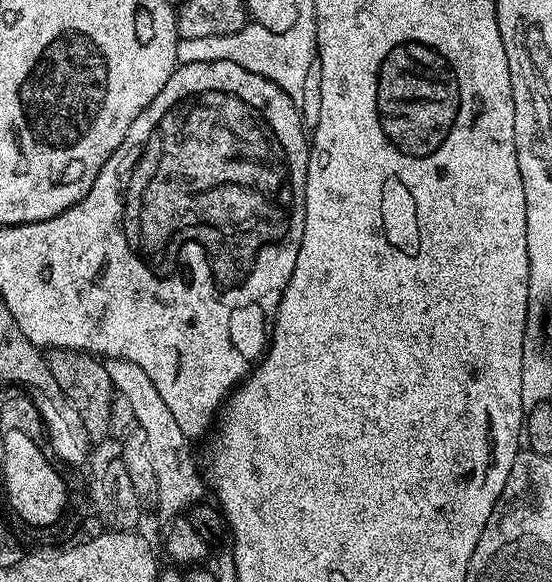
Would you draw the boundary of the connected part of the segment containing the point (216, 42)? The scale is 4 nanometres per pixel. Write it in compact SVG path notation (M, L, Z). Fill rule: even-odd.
M311 16L296 18L295 23L280 34L265 28L259 22L252 21L232 34L180 39L175 49L176 61L182 65L229 60L233 64L241 64L241 68L249 72L260 74L271 82L276 82L288 96L296 100L303 97L305 75L308 73L309 64L316 56L315 19Z

